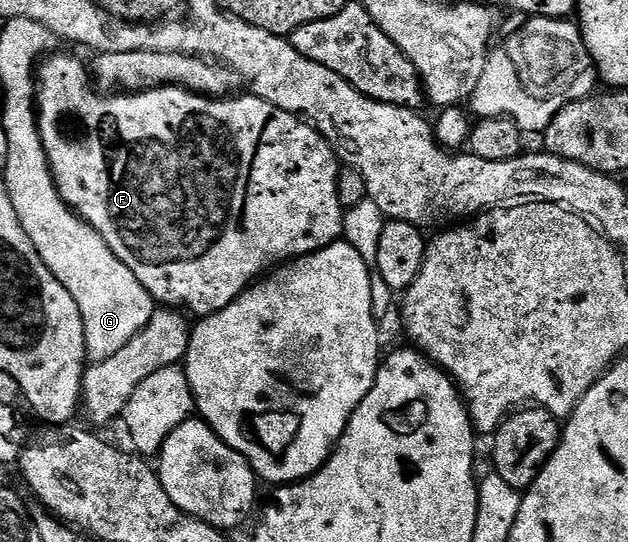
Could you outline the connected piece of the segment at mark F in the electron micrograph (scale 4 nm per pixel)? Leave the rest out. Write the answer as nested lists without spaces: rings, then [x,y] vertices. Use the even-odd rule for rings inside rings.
[[[58,54],[47,60],[52,62],[44,61],[37,70],[39,135],[43,137],[43,147],[51,164],[55,186],[68,206],[97,231],[101,240],[105,240],[105,244],[109,244],[113,256],[117,256],[117,260],[121,260],[125,268],[129,268],[129,272],[133,272],[133,276],[141,280],[141,284],[151,293],[156,303],[167,308],[186,308],[192,315],[195,313],[195,316],[216,314],[221,308],[233,304],[233,300],[237,300],[237,296],[264,272],[280,264],[305,258],[318,250],[324,250],[326,246],[332,246],[344,237],[345,211],[337,196],[341,163],[335,157],[335,149],[330,146],[327,139],[322,138],[318,130],[298,114],[285,112],[263,98],[209,98],[194,94],[192,90],[183,90],[180,86],[158,86],[155,90],[106,94],[97,89],[89,73],[88,63],[86,66],[81,59],[74,58],[71,54]]]

